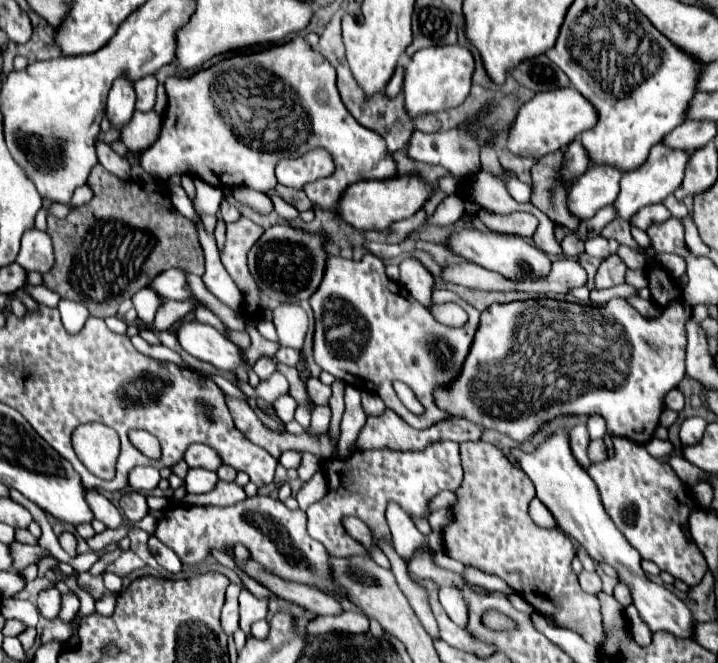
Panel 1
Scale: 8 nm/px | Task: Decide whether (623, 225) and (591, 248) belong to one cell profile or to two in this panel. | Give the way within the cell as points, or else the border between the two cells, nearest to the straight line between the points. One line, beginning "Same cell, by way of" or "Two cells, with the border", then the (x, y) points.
Two cells, with the border (600, 235), (603, 238), (615, 239), (621, 246)

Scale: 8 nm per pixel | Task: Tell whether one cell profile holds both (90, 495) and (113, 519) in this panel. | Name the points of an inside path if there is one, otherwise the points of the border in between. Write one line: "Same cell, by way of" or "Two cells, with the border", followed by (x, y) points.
Same cell, by way of (102, 509)

